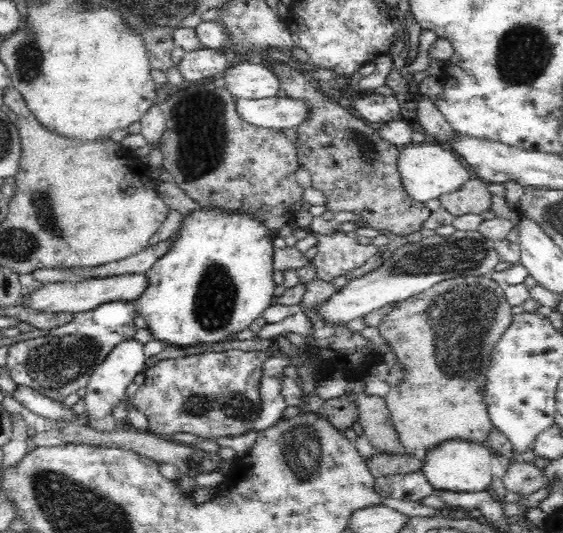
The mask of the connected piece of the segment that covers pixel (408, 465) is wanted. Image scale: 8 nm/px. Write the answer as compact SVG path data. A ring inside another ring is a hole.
M375 452L366 464L374 478L381 476L404 475L421 470L422 461L414 456L396 456Z

